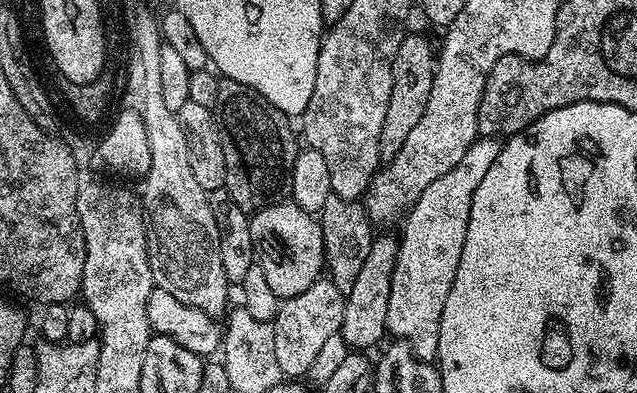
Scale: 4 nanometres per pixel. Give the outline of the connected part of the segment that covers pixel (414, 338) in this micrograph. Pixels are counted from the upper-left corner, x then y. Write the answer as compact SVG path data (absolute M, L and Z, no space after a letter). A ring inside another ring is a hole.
M479 136L448 175L440 175L436 183L424 187L401 222L392 291L388 291L386 332L391 338L406 342L422 361L433 362L437 358L440 319L448 291L452 291L452 279L456 279L456 267L460 267L468 219L472 215L472 195L476 195L484 171L496 163L496 155L500 155L502 147L503 142L497 137Z

